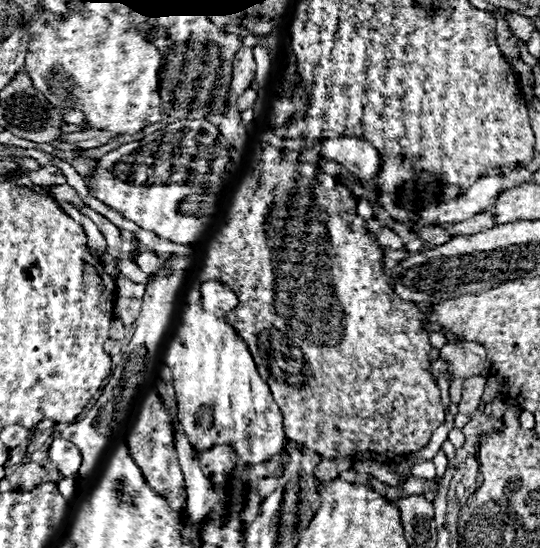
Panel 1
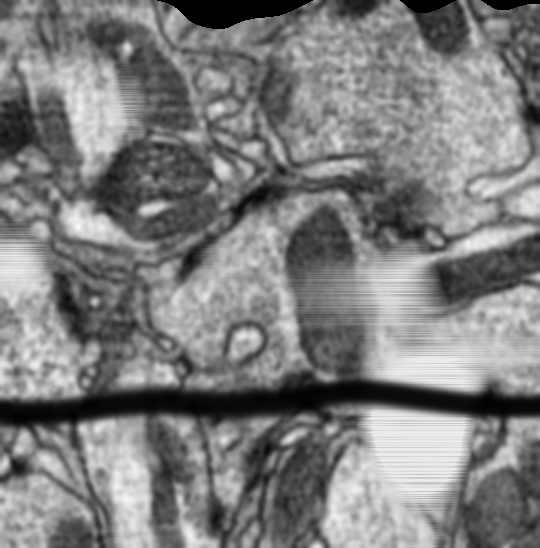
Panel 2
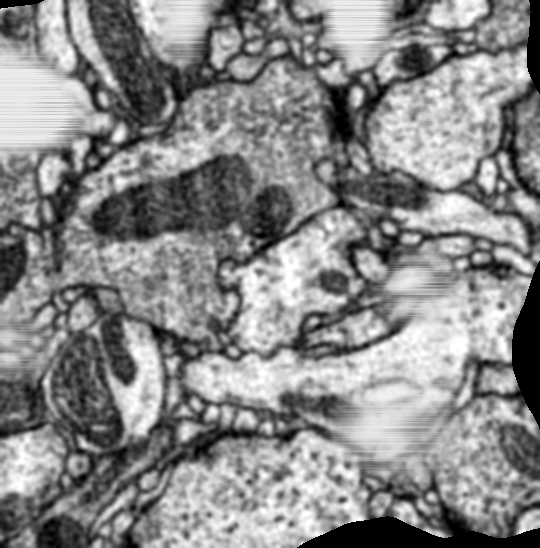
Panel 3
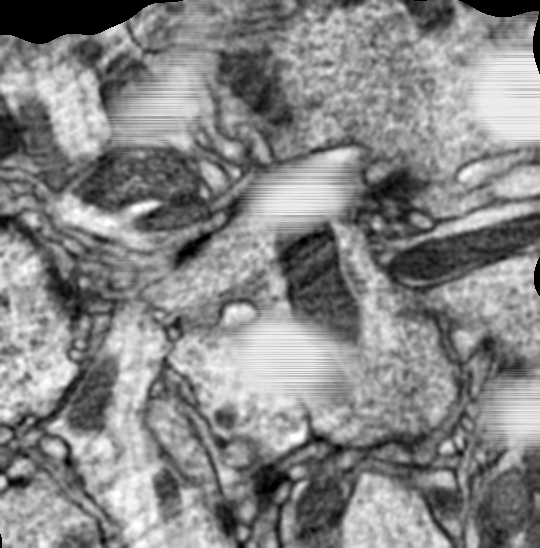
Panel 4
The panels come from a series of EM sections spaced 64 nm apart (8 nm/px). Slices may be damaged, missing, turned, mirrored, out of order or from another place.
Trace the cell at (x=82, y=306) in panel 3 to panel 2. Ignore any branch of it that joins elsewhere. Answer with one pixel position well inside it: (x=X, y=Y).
(x=222, y=168)

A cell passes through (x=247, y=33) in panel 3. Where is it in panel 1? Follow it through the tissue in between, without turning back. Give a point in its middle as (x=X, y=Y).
(x=473, y=386)

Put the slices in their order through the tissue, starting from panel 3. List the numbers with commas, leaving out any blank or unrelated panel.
3, 1, 4, 2

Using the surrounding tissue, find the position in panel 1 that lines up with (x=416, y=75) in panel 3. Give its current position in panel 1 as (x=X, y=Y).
(x=408, y=539)

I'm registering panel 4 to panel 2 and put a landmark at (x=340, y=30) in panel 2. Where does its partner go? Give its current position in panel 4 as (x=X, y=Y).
(x=328, y=24)

